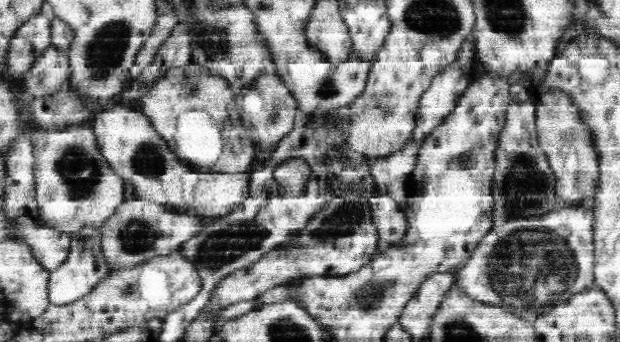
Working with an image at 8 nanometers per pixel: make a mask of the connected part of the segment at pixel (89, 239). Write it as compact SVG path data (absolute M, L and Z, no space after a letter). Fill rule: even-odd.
M88 227L80 229L80 233L71 235L70 257L64 266L50 271L48 295L49 301L55 306L73 304L77 299L86 295L100 277L104 277L109 271L109 264L104 258L101 249L101 239L98 229Z

